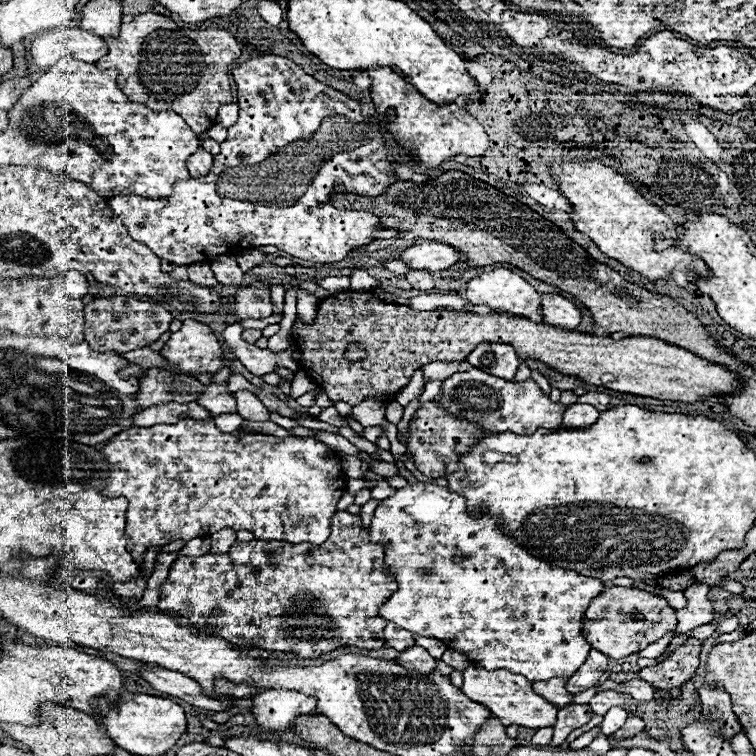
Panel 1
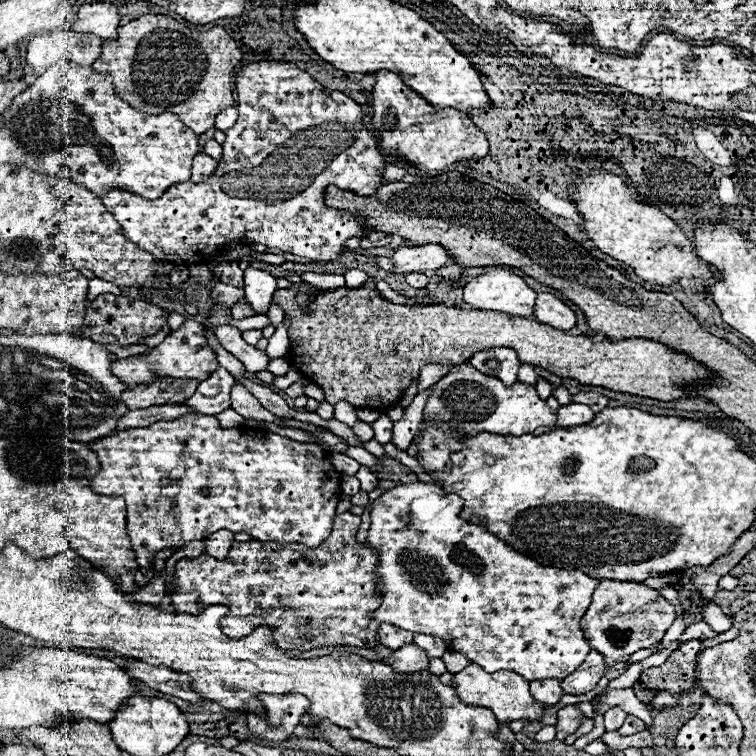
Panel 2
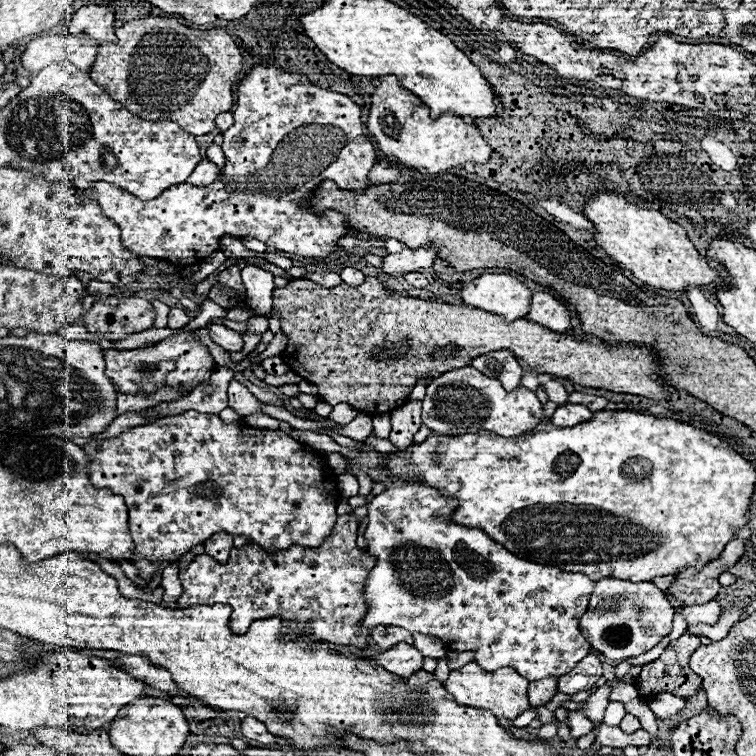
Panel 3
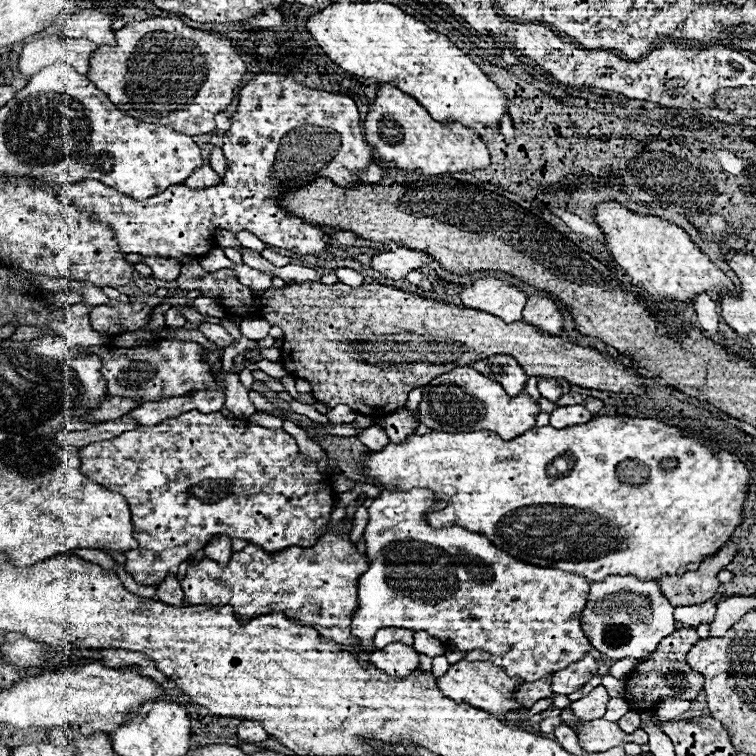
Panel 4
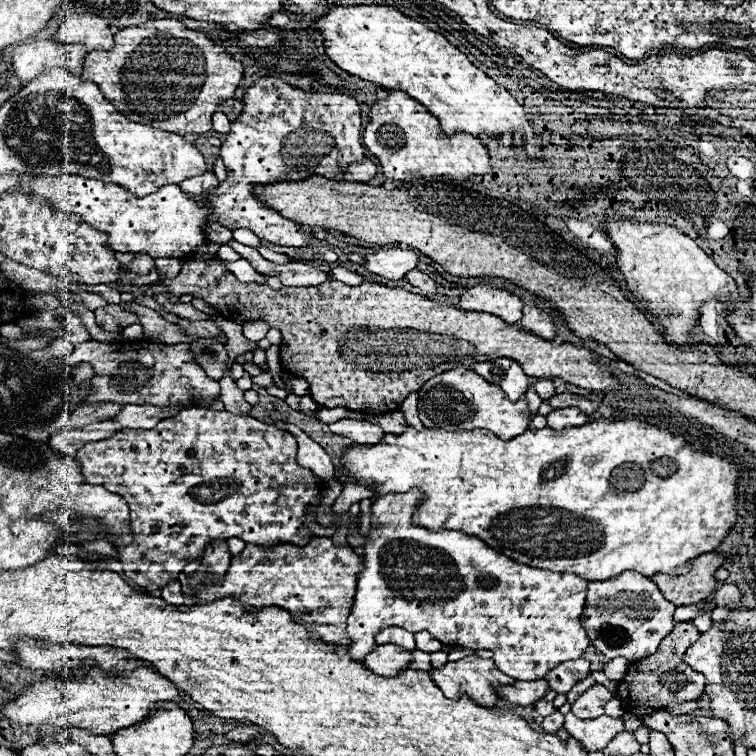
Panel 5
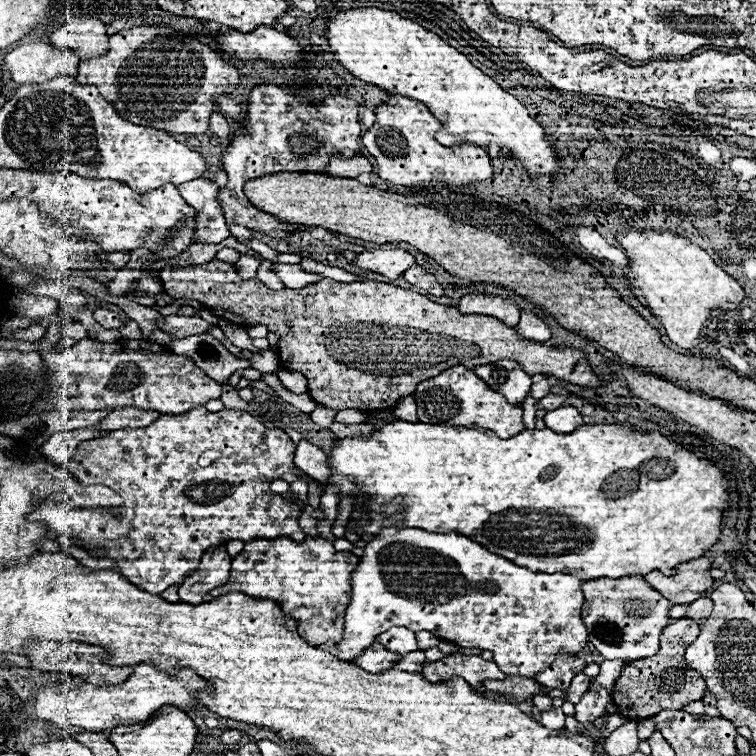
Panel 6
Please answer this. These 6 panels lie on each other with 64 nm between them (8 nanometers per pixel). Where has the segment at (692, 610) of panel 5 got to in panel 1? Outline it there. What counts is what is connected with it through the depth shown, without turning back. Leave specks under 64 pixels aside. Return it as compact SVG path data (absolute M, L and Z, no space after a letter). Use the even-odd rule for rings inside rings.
M714 612L712 624L716 624L716 632L718 634L732 632L732 630L736 630L740 626L740 622L738 622L736 616L724 616L724 614L718 614L718 612Z

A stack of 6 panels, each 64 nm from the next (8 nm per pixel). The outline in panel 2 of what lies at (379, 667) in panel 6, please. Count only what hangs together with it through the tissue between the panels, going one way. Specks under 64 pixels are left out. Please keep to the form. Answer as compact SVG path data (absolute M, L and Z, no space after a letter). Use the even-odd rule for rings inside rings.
M404 644L402 648L394 650L382 662L388 664L388 666L392 666L394 672L398 672L398 674L402 674L402 672L408 674L408 672L428 670L428 656L426 656L426 652L422 652L414 644Z

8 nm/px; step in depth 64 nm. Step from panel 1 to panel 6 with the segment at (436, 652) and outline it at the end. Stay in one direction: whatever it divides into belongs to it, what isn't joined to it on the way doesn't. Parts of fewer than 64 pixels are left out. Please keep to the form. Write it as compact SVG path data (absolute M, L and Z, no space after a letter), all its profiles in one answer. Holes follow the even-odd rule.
M416 632L416 640L418 640L418 648L420 650L434 648L440 642L440 638L438 636L432 636L432 632Z

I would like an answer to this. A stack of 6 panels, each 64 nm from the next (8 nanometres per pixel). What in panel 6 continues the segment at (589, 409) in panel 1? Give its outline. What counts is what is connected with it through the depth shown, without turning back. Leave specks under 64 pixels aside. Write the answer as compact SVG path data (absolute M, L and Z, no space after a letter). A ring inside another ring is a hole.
M560 406L544 416L544 422L550 430L558 434L568 434L574 432L578 426L582 426L582 414L574 406Z

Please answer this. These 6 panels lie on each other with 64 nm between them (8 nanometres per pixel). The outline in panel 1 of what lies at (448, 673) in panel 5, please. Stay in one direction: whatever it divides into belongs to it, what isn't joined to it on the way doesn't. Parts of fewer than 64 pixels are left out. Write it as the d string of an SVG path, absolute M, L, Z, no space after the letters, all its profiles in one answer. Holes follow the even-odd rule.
M470 664L464 672L464 682L462 682L462 692L486 706L488 710L492 710L492 714L504 724L504 726L510 726L510 724L520 724L520 726L526 726L526 728L546 728L546 726L554 726L556 722L556 712L558 712L558 706L546 702L544 698L540 698L534 690L532 690L532 682L524 680L524 676L516 676L512 672L488 672L480 666L474 666Z

